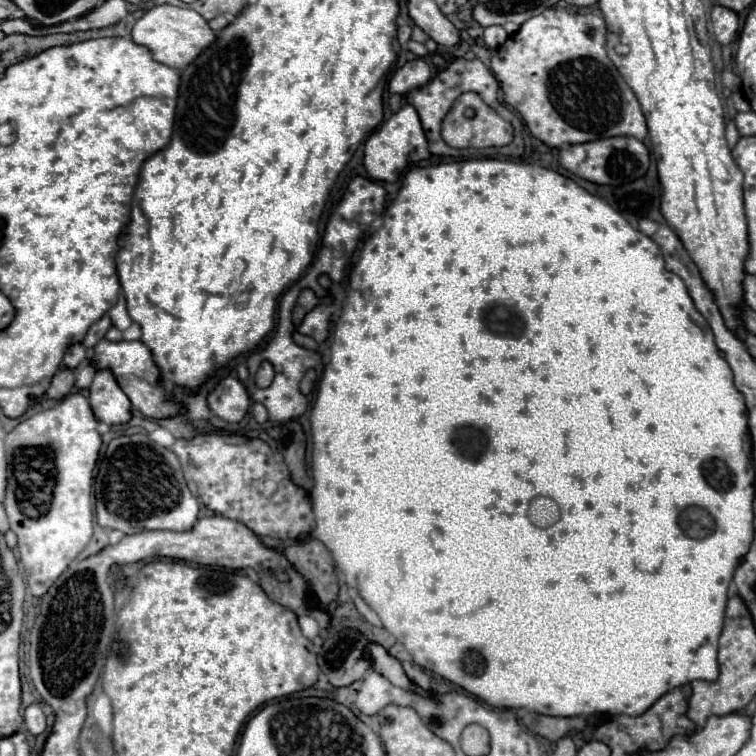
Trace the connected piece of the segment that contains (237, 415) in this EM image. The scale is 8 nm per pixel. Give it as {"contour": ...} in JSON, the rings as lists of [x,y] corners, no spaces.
{"contour":[[[233,377],[223,379],[213,393],[209,393],[208,407],[210,415],[221,417],[229,423],[237,423],[245,417],[251,405],[245,385]]]}

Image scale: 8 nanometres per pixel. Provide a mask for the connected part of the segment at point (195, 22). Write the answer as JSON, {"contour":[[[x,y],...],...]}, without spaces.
{"contour":[[[155,5],[151,7],[133,27],[133,41],[151,49],[153,59],[169,65],[173,69],[183,71],[205,47],[209,47],[215,39],[215,31],[209,27],[207,19],[203,19],[193,9],[183,9],[175,5]]]}

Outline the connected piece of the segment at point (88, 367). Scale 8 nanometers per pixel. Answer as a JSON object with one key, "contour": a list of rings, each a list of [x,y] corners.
{"contour":[[[89,359],[85,363],[81,363],[81,367],[77,367],[77,381],[75,381],[75,387],[77,389],[87,389],[93,381],[93,375],[95,375],[95,367],[89,363]]]}

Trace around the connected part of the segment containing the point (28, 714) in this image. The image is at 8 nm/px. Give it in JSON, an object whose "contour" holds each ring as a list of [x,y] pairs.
{"contour":[[[35,703],[29,705],[29,707],[25,709],[23,719],[25,719],[25,725],[27,725],[29,733],[39,735],[39,733],[45,731],[45,713],[43,713],[43,709],[41,709],[39,705],[35,705]]]}

